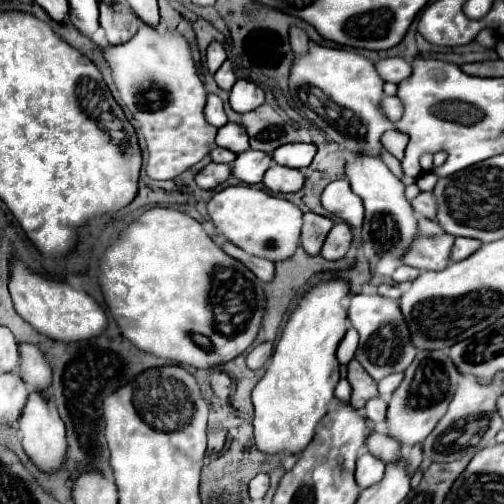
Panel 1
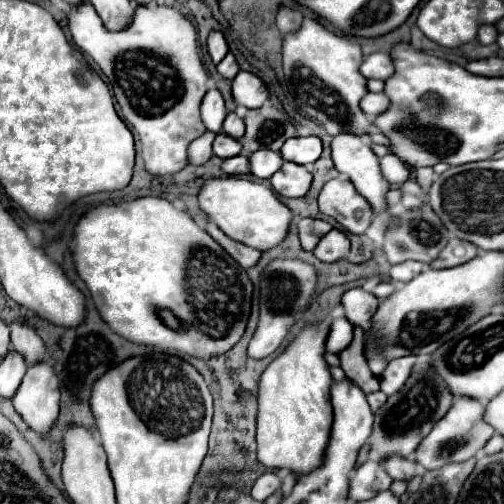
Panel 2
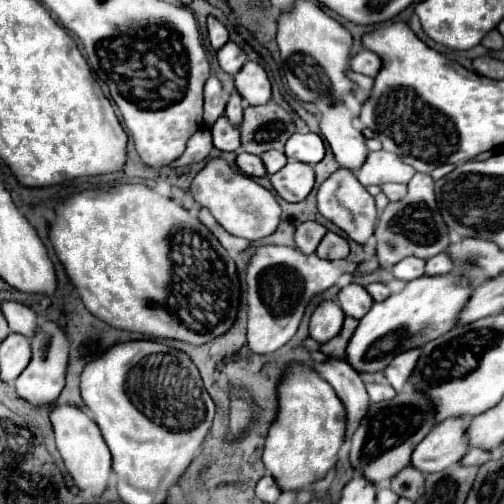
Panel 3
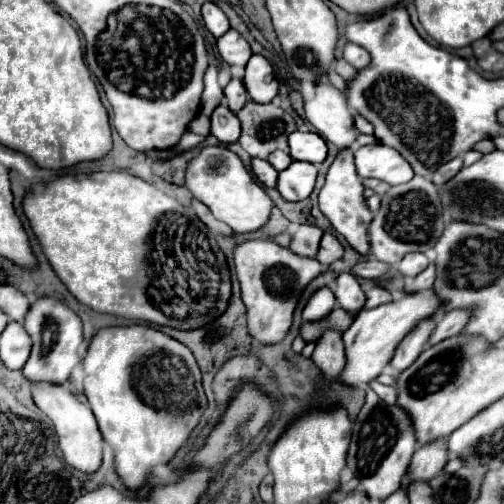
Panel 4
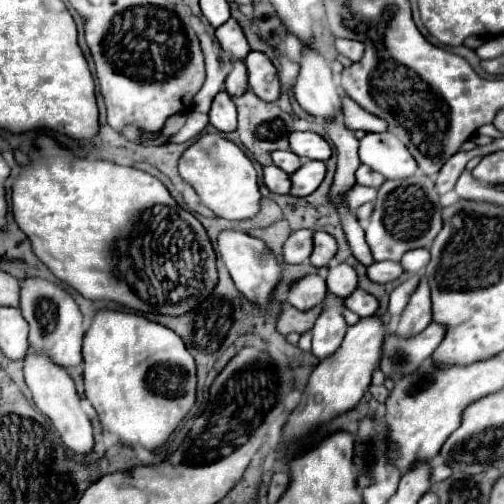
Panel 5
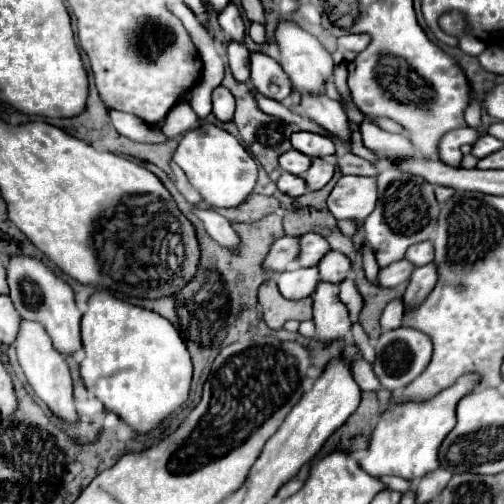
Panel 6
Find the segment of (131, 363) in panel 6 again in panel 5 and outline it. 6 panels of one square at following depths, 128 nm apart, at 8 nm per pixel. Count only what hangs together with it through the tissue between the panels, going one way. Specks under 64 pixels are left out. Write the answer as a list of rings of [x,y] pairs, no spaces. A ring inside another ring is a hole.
[[[100,310],[84,336],[82,354],[86,398],[98,412],[104,428],[110,434],[116,434],[118,440],[126,446],[156,450],[172,436],[172,432],[196,404],[196,366],[192,354],[186,350],[182,338],[176,332],[144,316]]]

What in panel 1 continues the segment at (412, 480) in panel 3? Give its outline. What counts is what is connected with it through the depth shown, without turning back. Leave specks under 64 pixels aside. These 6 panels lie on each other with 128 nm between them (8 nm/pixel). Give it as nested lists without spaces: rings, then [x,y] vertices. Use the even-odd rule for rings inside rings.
[[[372,432],[366,438],[366,448],[370,454],[374,454],[376,458],[380,458],[384,462],[394,462],[402,456],[400,454],[400,442],[392,440],[392,436],[382,434],[382,432]]]

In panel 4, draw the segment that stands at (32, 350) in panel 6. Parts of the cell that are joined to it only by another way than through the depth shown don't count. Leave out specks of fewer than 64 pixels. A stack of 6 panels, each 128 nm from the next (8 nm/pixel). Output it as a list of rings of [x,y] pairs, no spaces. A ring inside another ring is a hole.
[[[34,384],[32,394],[34,394],[36,406],[52,420],[52,424],[56,428],[58,446],[64,454],[66,464],[70,464],[72,468],[76,468],[84,474],[96,472],[102,466],[104,440],[102,440],[102,434],[98,430],[98,424],[96,424],[96,418],[90,410],[90,406],[76,402],[76,398],[70,394],[68,388],[56,386],[56,384]]]

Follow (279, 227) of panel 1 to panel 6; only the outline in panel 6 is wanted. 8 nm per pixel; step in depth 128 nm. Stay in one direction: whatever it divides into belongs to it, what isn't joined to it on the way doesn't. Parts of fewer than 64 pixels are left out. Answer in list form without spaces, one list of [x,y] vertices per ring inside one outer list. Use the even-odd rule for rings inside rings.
[[[202,124],[186,132],[174,152],[174,162],[184,170],[190,184],[212,208],[236,208],[246,202],[258,176],[258,166],[244,146],[232,134],[214,124]]]

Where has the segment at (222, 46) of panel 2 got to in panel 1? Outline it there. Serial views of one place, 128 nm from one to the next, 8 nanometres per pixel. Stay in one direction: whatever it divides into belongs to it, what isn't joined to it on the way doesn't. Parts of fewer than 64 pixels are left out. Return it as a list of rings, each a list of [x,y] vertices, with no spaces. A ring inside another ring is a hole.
[[[212,42],[212,44],[208,46],[208,56],[206,56],[208,72],[210,72],[210,74],[216,74],[216,72],[218,72],[218,68],[224,64],[224,60],[226,60],[226,52],[224,52],[222,44]]]

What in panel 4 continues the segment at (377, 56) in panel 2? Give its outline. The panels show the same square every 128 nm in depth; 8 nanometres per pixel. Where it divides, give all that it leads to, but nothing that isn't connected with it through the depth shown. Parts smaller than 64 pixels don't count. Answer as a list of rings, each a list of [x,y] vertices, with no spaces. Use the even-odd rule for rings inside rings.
[[[346,44],[346,48],[344,48],[344,58],[346,58],[346,62],[350,62],[356,70],[360,70],[360,68],[366,68],[368,64],[370,64],[370,56],[368,56],[368,52],[362,48],[362,46],[356,46],[356,44]]]

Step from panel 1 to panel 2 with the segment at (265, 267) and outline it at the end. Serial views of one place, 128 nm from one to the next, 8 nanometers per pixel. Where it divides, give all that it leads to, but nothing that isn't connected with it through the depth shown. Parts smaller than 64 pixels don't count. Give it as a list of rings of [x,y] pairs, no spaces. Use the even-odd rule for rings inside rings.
[[[214,224],[208,228],[208,232],[210,232],[210,236],[212,236],[242,268],[252,268],[252,266],[256,266],[256,264],[260,262],[260,256],[262,256],[260,250],[248,248],[248,246],[244,246],[244,244],[240,244],[240,242],[234,242],[234,240],[226,238],[226,234],[224,234],[218,226],[214,226]]]

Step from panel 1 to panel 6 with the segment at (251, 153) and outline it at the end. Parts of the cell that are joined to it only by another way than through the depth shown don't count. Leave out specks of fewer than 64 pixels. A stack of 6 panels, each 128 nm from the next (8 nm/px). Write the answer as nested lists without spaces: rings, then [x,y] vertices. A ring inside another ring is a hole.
[[[288,150],[288,152],[284,152],[284,154],[278,158],[278,162],[280,162],[280,168],[282,168],[284,172],[296,174],[296,176],[302,176],[302,174],[310,168],[310,164],[312,164],[312,160],[310,160],[306,154],[300,154],[298,150]]]

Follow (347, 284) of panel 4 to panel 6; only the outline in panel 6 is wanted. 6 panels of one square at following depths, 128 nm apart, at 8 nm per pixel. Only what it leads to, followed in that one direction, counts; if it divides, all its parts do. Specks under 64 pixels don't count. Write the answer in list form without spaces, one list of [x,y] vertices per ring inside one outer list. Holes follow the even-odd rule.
[[[330,250],[324,256],[324,260],[320,260],[318,270],[320,270],[320,280],[328,280],[330,284],[340,284],[340,280],[348,278],[348,274],[352,270],[352,264],[342,252]]]

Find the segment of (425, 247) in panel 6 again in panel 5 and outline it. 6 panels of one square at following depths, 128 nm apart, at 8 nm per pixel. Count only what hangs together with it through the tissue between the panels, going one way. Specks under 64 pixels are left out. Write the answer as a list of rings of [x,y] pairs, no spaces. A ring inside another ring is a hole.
[[[416,248],[416,250],[408,250],[404,256],[402,256],[402,268],[404,272],[422,272],[426,266],[428,266],[428,260],[430,260],[430,252],[426,248]]]

